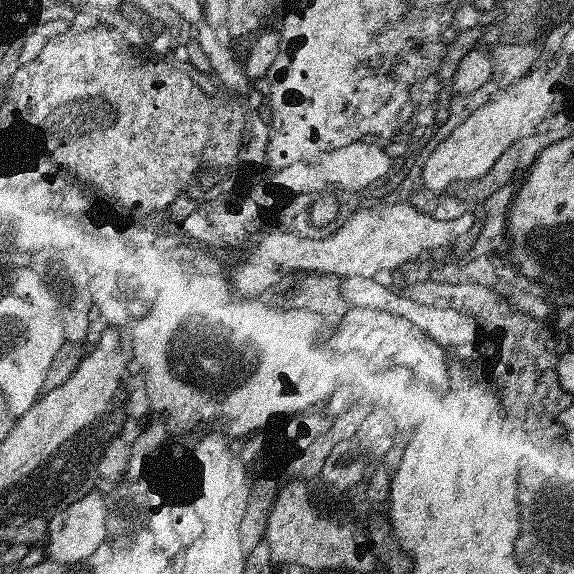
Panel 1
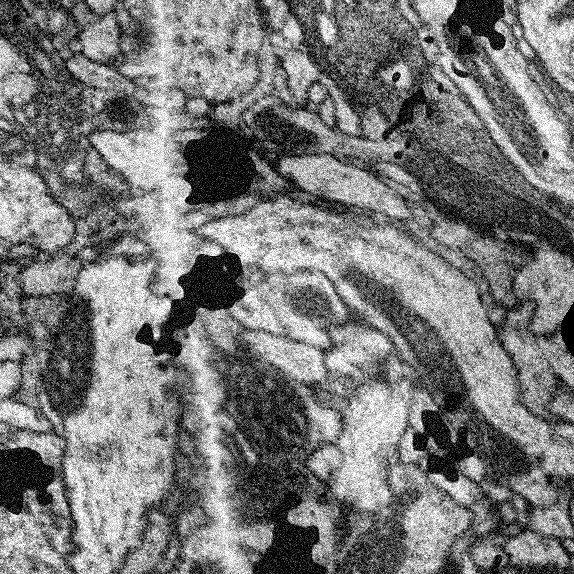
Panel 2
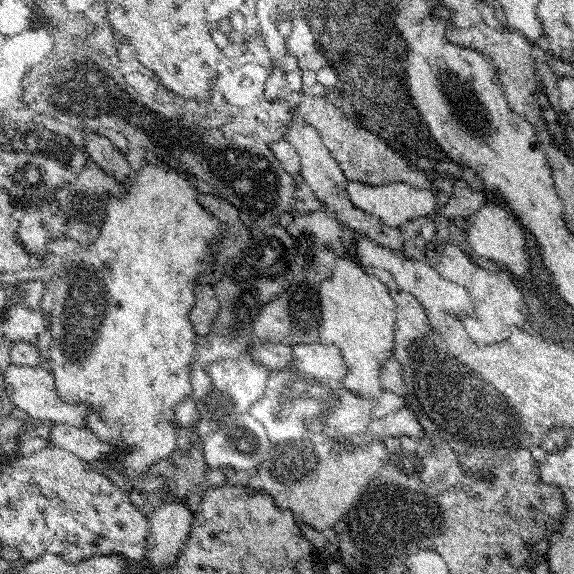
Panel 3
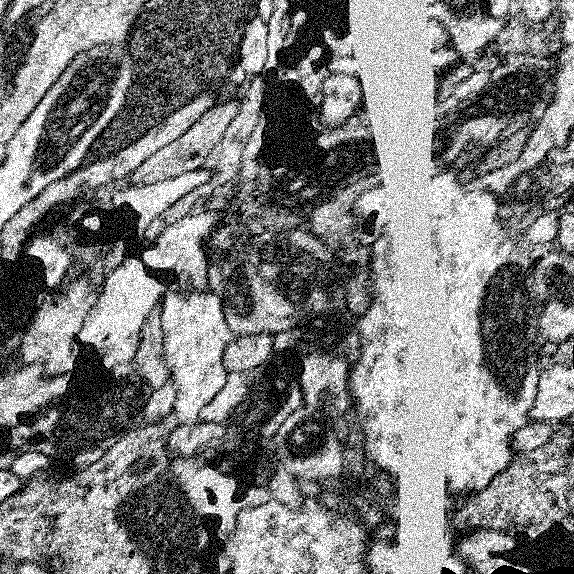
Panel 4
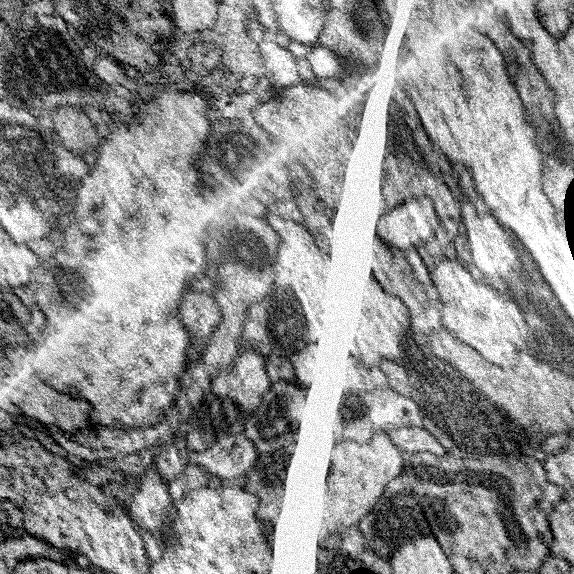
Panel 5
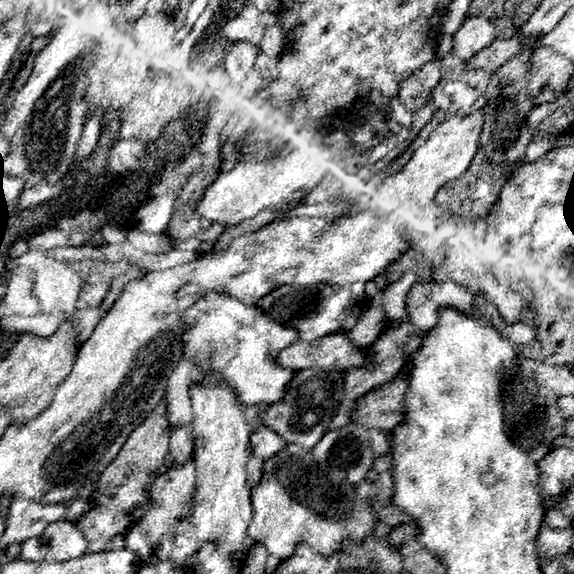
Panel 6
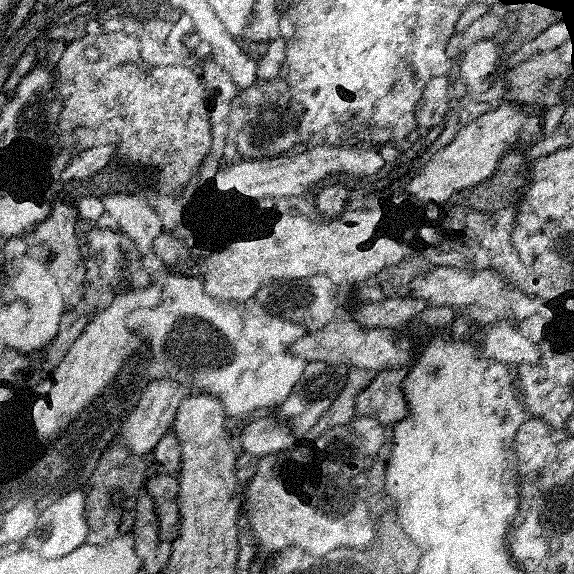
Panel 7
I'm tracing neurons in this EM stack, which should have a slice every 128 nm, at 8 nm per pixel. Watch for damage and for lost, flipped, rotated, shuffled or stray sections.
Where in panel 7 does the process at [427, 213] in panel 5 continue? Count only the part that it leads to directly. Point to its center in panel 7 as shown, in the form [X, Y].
[291, 177]

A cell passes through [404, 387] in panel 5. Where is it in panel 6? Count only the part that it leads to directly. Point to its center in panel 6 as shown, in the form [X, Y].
[181, 448]

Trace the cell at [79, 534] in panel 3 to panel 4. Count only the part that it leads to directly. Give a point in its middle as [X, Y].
[573, 502]

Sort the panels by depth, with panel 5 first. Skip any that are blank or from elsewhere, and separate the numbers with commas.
5, 3, 4, 2, 6, 7, 1

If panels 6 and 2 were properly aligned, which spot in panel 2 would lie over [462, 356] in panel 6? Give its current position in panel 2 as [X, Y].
[116, 321]

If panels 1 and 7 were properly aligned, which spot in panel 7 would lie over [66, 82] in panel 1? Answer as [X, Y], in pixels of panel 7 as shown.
[73, 97]

